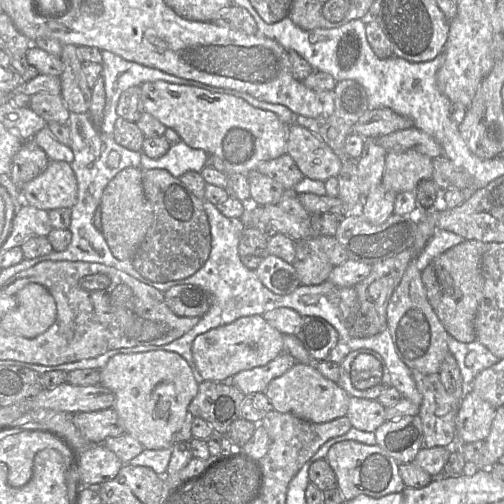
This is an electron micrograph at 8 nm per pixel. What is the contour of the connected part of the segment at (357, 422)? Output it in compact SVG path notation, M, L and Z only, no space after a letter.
M350 397L346 416L352 427L365 432L375 432L386 421L385 410L377 399Z

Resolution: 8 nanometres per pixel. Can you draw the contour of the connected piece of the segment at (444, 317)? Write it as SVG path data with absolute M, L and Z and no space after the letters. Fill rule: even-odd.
M465 240L437 256L422 271L430 305L448 334L463 343L476 340L475 318L484 291L481 264L485 244L478 240Z

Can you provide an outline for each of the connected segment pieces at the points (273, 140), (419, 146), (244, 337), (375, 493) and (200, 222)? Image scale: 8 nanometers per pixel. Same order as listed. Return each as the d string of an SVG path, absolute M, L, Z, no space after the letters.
M165 81L145 82L140 85L145 113L152 115L167 128L174 129L187 145L202 149L208 155L219 157L225 173L244 174L257 169L258 165L267 160L275 159L287 153L287 139L290 125L284 123L273 112L256 108L245 100L227 94L218 94L195 87L172 84Z
M415 127L378 137L376 142L386 152L413 150L431 159L443 155L441 145L432 136Z
M262 315L241 317L230 324L211 329L197 336L192 356L200 380L228 382L237 373L264 366L283 352L283 334Z
M354 440L338 442L330 447L326 461L336 475L337 487L345 501L359 495L380 498L401 492L406 487L399 473L399 464L378 445L366 445Z
M165 169L144 170L142 185L152 205L153 223L132 259L134 268L143 277L158 283L193 275L211 253L211 232L204 201Z

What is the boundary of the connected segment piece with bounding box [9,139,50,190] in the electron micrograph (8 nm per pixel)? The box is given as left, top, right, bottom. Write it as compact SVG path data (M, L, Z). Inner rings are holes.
M33 139L23 142L12 162L10 178L22 190L24 185L36 178L49 164L45 151Z

